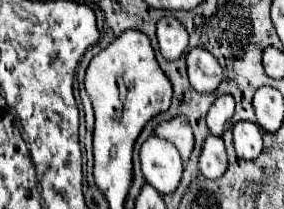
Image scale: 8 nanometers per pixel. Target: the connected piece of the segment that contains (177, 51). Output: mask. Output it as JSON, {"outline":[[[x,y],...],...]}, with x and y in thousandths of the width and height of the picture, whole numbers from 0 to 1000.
{"outline":[[[602,77],[567,86],[553,105],[553,191],[560,191],[560,239],[588,287],[630,287],[651,258],[665,201],[644,115]]]}

